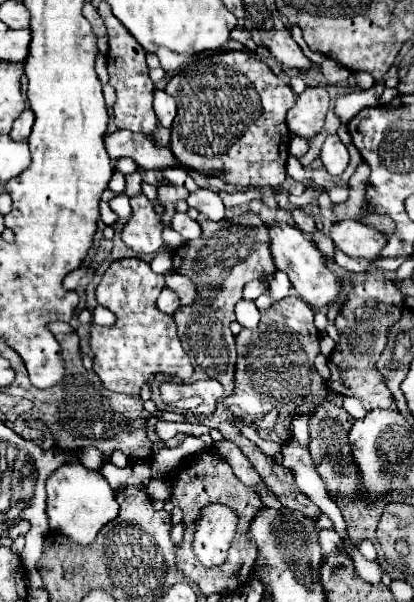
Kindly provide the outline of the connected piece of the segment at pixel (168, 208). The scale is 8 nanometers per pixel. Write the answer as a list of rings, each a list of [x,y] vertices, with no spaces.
[[[167,183],[167,185],[163,185],[163,187],[157,189],[157,199],[159,199],[161,205],[165,207],[165,217],[163,217],[163,221],[165,221],[167,225],[169,225],[169,219],[173,217],[173,213],[175,213],[175,201],[187,199],[187,197],[189,197],[189,191],[187,191],[187,189],[177,187],[177,185],[171,185],[171,183]]]

